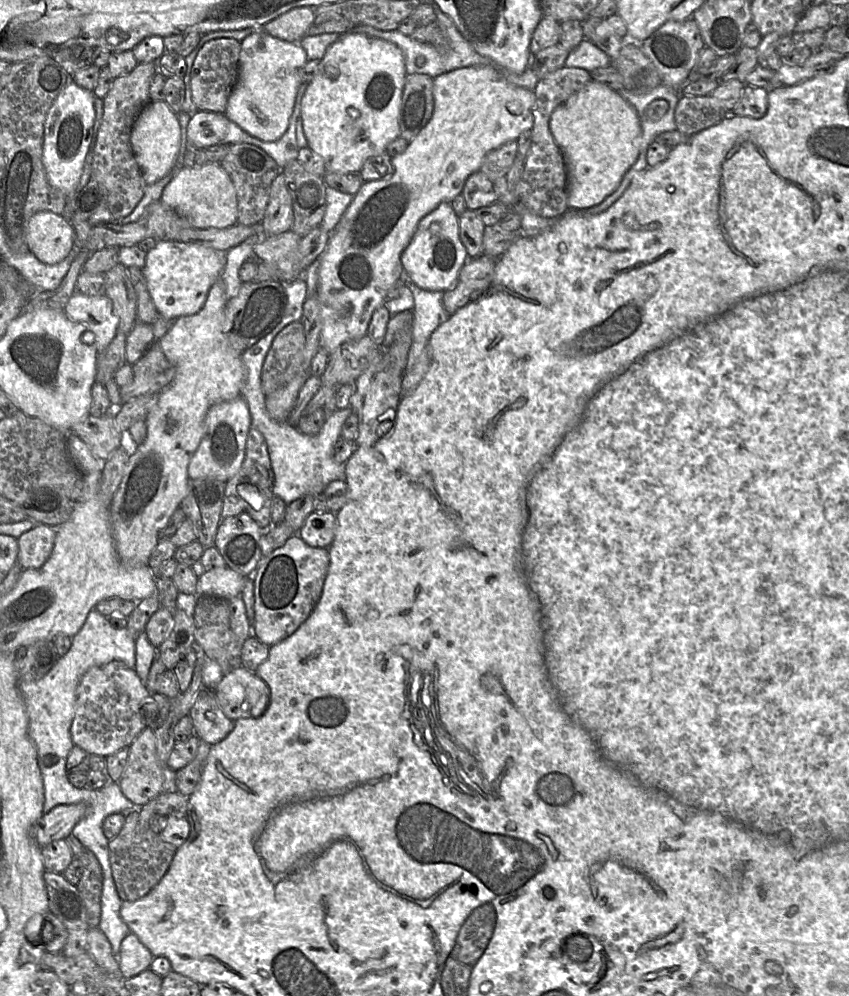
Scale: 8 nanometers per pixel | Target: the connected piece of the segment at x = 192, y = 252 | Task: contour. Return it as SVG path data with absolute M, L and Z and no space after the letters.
M161 240L147 252L141 271L160 316L176 320L201 310L211 286L221 278L225 265L224 250L187 242Z

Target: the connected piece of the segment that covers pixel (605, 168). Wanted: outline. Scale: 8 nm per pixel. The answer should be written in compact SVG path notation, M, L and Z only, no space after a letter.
M593 80L553 110L550 131L565 159L570 209L594 207L617 190L639 156L640 122L635 108L618 91Z

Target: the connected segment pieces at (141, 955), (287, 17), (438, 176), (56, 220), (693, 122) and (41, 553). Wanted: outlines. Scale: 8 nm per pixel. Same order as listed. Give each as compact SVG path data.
M129 933L122 941L119 968L124 979L136 976L150 968L154 956L135 934Z
M317 7L293 8L267 23L264 30L275 38L300 43L315 19L315 8Z
M497 65L463 67L436 76L433 80L433 99L433 113L426 126L409 142L403 153L391 157L391 164L394 169L393 174L378 180L364 181L340 221L330 233L326 248L321 253L317 287L322 318L320 347L323 347L329 354L336 350L341 344L350 340L360 339L367 335L373 312L377 307L386 302L388 289L397 280L402 278L403 265L401 263L401 254L410 243L419 221L434 210L440 203L450 203L457 195L461 194L468 177L472 173L480 171L483 159L488 152L500 147L508 141L517 140L524 131L531 130L534 125L535 92L508 82L504 76L504 70Z
M48 211L34 214L27 225L26 239L30 251L44 264L64 260L75 242L75 230L63 217Z
M681 95L674 114L676 130L692 136L719 123L727 114L710 95Z
M37 524L17 538L19 551L17 563L23 569L38 569L50 557L56 538L57 527Z

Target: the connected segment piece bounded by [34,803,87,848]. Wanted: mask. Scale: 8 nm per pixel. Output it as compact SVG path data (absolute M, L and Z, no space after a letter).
M82 803L56 806L44 814L34 828L37 844L43 848L55 840L66 839L86 812L87 807Z

